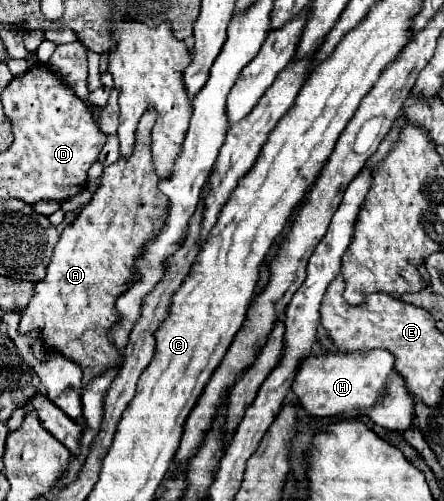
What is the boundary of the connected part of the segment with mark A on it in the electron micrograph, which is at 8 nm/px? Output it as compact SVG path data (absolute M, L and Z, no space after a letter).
M149 107L135 131L135 149L129 157L119 157L103 169L101 183L93 199L79 211L75 221L63 229L59 243L47 265L45 279L37 281L29 307L21 311L19 331L41 329L43 341L75 361L83 371L83 383L113 367L117 351L107 337L109 327L117 321L115 299L127 291L135 279L135 259L145 239L157 235L163 223L165 195L157 189L149 143L155 125L155 109Z

